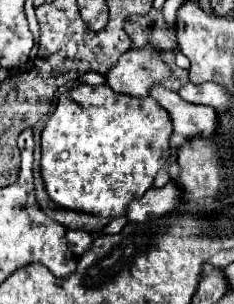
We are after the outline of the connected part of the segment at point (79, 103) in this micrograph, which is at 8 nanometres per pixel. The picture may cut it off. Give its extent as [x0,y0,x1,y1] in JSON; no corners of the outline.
[41,84,173,218]

